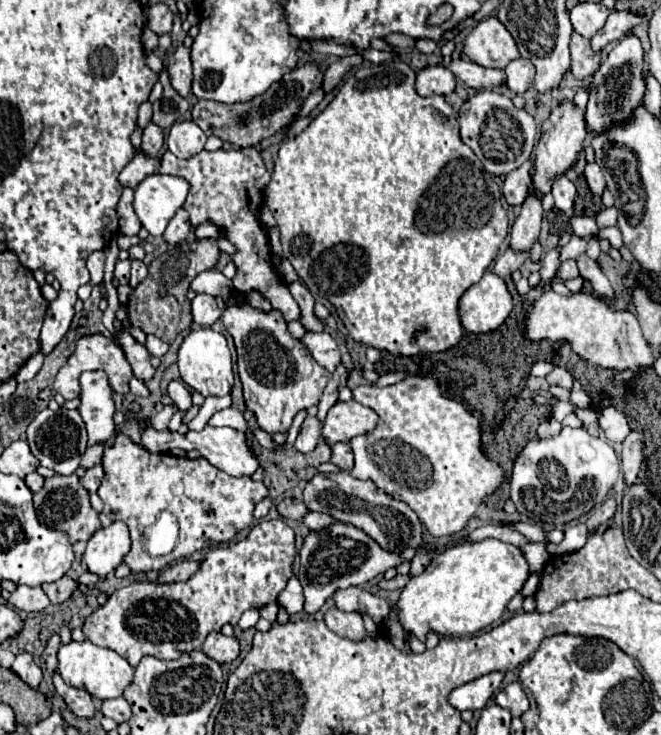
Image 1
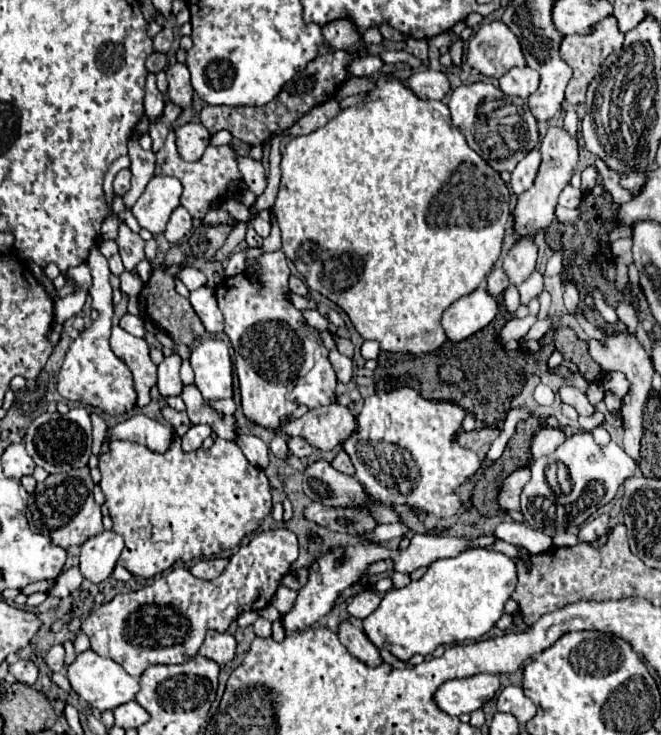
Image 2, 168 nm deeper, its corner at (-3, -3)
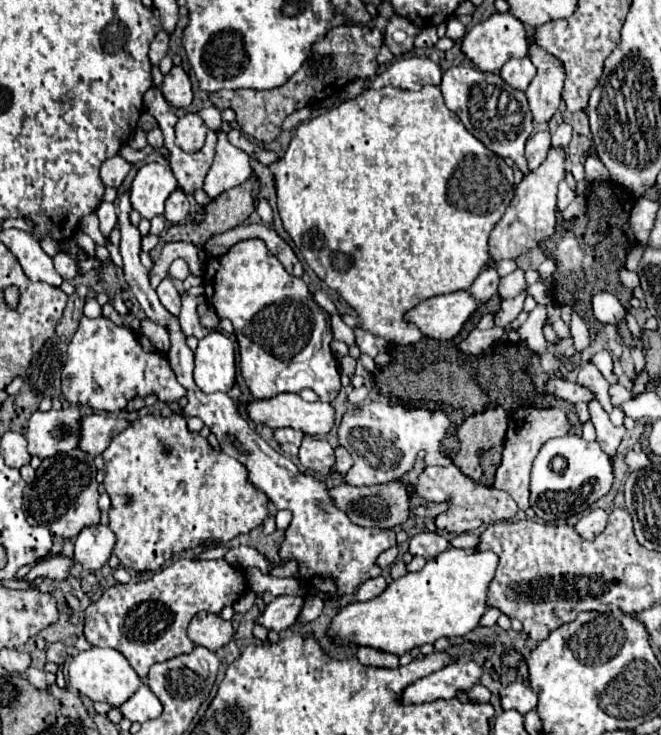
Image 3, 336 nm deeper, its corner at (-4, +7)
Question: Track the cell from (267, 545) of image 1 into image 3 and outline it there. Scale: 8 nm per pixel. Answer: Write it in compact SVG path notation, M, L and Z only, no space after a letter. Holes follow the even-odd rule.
M178 558L162 572L154 574L146 582L130 582L130 584L116 584L108 588L98 602L92 602L84 612L84 636L94 646L108 646L126 656L130 666L136 674L146 680L148 668L156 662L170 660L180 654L188 654L194 648L194 642L188 638L186 630L190 620L198 612L212 612L220 614L224 606L232 606L238 598L248 592L248 578L242 568L228 564L226 560L186 560Z

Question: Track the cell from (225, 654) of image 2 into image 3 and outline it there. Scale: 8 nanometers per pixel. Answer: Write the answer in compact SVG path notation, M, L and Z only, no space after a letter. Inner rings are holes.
M200 612L192 618L192 624L188 626L188 636L194 644L216 652L218 648L226 646L232 640L234 628L230 622L216 614Z

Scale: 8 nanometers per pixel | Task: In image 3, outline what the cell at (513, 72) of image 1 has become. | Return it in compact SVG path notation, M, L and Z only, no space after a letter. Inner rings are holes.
M510 58L502 70L500 76L518 90L526 90L528 84L532 82L532 78L536 76L536 66L530 62L530 58Z

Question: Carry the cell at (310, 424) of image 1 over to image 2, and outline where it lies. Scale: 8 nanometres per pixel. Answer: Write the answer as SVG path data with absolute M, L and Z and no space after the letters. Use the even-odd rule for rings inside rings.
M289 438L289 440L287 440L287 446L289 446L289 450L293 452L293 456L297 456L297 458L307 458L307 456L311 456L311 452L313 452L311 444L305 442L303 438Z

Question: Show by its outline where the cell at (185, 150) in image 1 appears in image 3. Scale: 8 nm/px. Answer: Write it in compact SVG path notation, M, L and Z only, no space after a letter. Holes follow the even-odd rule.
M186 114L176 124L176 144L184 152L198 152L206 140L206 124L198 114Z

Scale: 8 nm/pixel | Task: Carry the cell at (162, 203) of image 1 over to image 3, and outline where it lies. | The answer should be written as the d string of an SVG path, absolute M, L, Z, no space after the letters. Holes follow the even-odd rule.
M158 162L146 164L138 170L130 186L132 208L138 210L142 218L152 220L154 216L164 214L164 202L176 188L176 176L168 166L162 166Z

